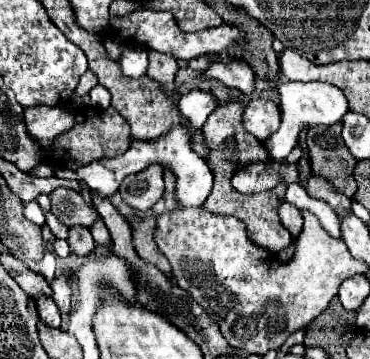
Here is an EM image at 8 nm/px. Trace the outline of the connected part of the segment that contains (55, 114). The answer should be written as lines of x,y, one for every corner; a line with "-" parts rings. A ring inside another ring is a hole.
33,106
33,108
25,108
23,116
25,116
27,132
41,146
49,146
53,142
53,138
57,134
69,130
71,122
73,122
73,114
63,106
59,106
59,108

